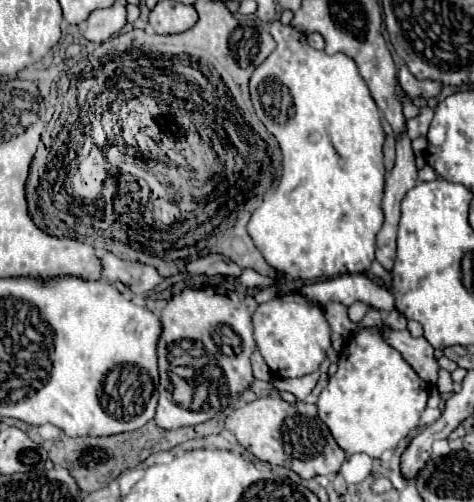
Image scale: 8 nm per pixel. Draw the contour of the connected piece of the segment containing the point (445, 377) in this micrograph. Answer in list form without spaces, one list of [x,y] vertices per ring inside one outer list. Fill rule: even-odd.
[[[439,368],[439,378],[437,378],[437,388],[439,392],[453,392],[455,390],[455,384],[451,380],[451,374],[443,368]]]

